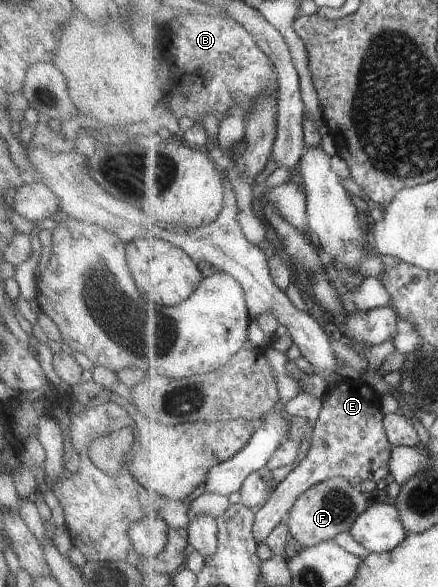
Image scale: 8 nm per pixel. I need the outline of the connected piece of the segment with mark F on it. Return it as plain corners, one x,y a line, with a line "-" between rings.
335,477
306,490
292,506
287,516
290,535
305,547
314,547
322,542
331,542
341,533
349,533
354,522
370,506
374,496
368,495
349,479

